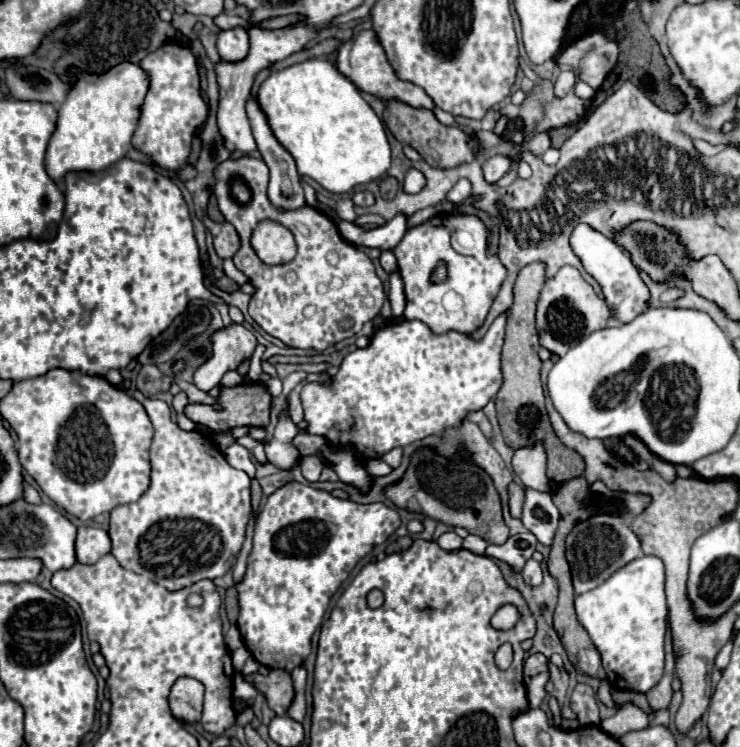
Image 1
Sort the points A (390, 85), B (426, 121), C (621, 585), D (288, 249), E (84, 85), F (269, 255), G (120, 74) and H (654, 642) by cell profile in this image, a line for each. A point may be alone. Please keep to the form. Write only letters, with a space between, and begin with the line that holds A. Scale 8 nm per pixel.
A
B
C H
D F
E G

